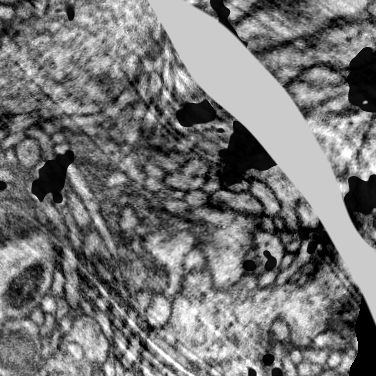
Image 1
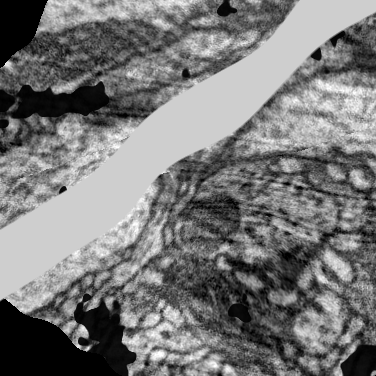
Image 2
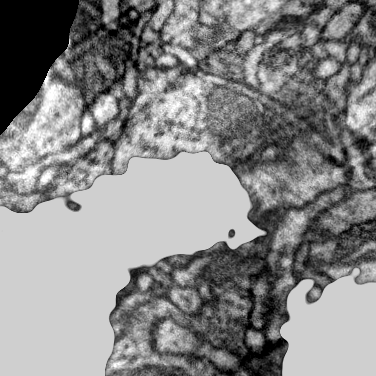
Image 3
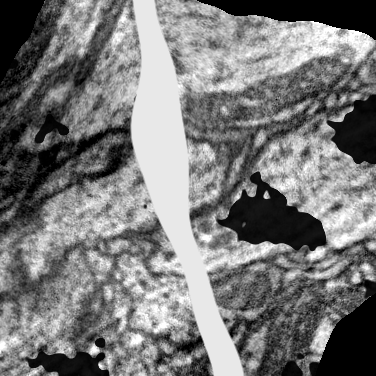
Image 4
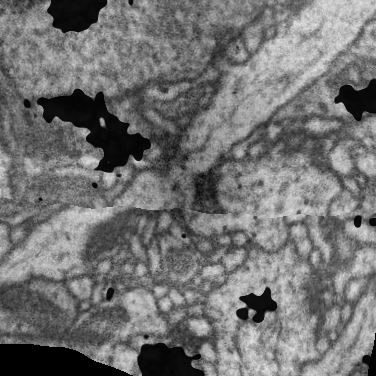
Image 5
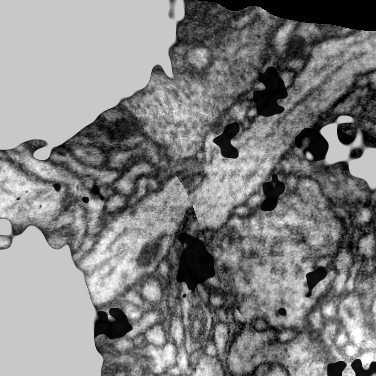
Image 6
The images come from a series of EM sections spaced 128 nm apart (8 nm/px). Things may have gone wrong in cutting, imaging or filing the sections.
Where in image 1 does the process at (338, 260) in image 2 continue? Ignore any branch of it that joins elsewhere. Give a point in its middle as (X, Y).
(307, 217)

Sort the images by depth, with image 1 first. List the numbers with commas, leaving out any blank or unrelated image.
1, 5, 6, 3, 2, 4

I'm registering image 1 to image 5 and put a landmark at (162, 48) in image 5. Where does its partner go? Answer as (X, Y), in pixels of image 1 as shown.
(98, 71)

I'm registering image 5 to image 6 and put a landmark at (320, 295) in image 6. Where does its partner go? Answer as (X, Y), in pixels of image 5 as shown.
(336, 208)

